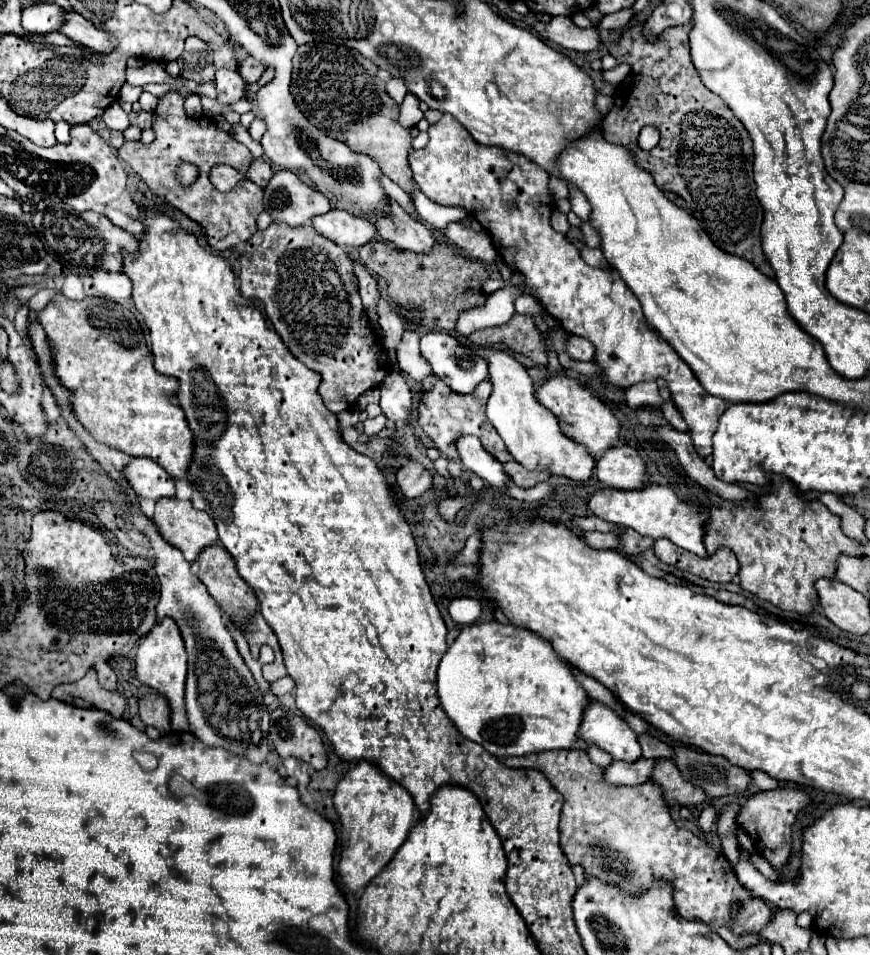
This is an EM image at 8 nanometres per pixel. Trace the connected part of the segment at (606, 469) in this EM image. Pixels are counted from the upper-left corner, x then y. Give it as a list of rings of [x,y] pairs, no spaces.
[[[619,444],[609,448],[597,460],[597,478],[611,488],[635,490],[645,486],[647,470],[635,448]]]

